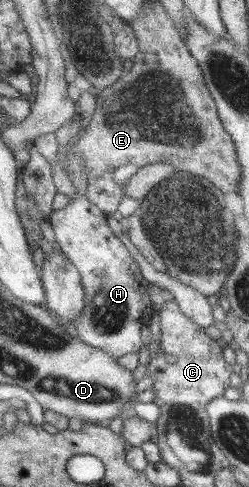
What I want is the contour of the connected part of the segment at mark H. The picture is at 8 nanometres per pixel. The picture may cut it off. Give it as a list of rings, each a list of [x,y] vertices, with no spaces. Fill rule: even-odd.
[[[67,152],[64,164],[75,194],[62,210],[52,211],[48,221],[55,234],[55,247],[67,256],[82,278],[86,300],[83,312],[74,324],[76,338],[88,346],[103,350],[112,358],[130,352],[136,353],[142,345],[140,330],[156,313],[147,293],[149,282],[142,276],[123,242],[114,236],[106,225],[106,214],[86,199],[87,182],[86,175],[81,170],[82,159]]]

